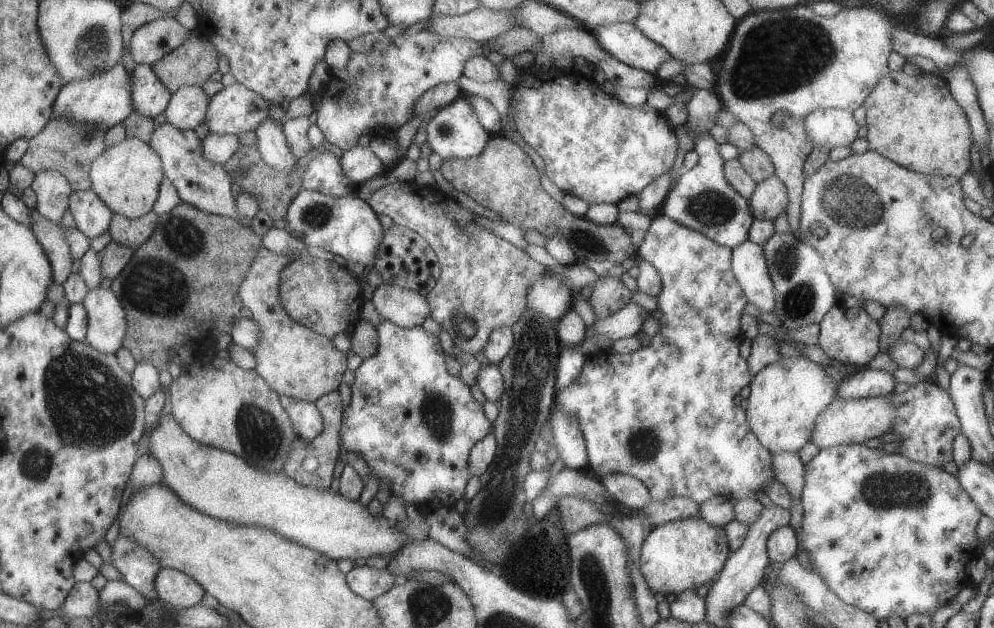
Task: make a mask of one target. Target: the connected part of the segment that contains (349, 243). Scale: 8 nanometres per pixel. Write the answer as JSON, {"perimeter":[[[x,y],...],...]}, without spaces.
{"perimeter":[[[303,188],[288,206],[285,221],[286,230],[307,245],[320,246],[334,255],[342,256],[348,263],[365,266],[374,262],[385,232],[376,212],[356,193],[336,198],[318,190]]]}

